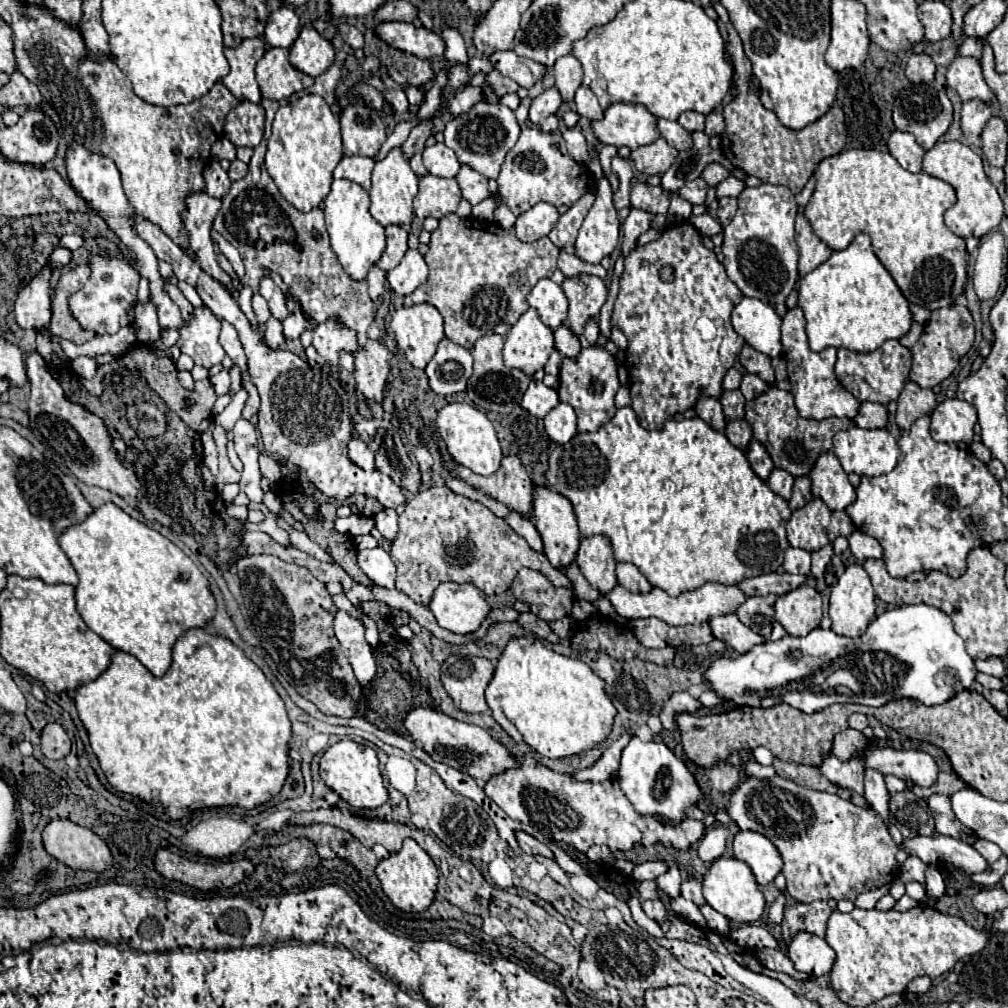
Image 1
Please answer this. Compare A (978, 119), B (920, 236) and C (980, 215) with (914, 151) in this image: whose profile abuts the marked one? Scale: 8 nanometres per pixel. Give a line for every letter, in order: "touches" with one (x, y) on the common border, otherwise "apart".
A: apart
B: touches (901, 165)
C: touches (922, 160)

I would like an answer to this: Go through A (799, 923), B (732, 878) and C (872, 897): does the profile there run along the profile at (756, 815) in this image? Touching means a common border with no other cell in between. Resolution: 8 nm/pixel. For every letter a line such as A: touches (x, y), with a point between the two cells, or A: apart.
A: touches (813, 900)
B: apart
C: touches (872, 889)

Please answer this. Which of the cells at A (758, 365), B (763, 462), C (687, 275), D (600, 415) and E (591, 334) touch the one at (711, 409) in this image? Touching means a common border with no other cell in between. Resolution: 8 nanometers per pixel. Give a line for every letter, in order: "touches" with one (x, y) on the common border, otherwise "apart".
A: apart
B: apart
C: touches (705, 396)
D: apart
E: apart

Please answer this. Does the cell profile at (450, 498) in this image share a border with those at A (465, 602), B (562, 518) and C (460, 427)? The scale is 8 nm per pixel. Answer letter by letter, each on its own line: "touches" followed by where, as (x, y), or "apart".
A: touches (457, 582)
B: touches (549, 560)
C: apart

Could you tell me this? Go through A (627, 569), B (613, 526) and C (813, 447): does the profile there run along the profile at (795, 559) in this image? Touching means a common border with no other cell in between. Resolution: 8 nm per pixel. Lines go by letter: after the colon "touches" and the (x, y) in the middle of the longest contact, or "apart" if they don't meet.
A: apart
B: touches (784, 556)
C: apart

